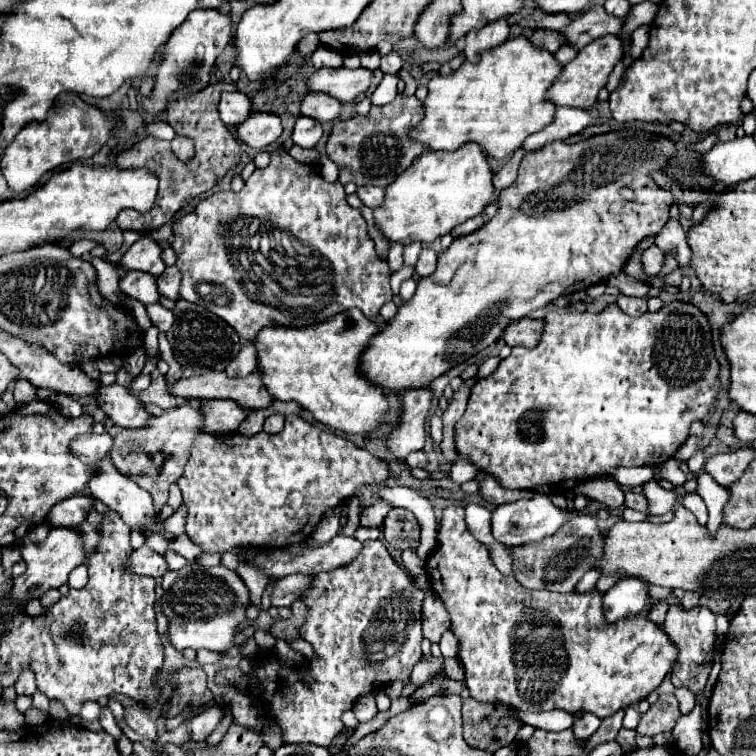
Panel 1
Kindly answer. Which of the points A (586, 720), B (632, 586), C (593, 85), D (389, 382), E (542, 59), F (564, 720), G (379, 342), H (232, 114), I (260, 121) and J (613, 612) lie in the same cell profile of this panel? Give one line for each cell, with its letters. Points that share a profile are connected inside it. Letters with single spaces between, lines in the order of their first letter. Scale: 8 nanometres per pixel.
A
B J
C
D G
E
F
H
I

